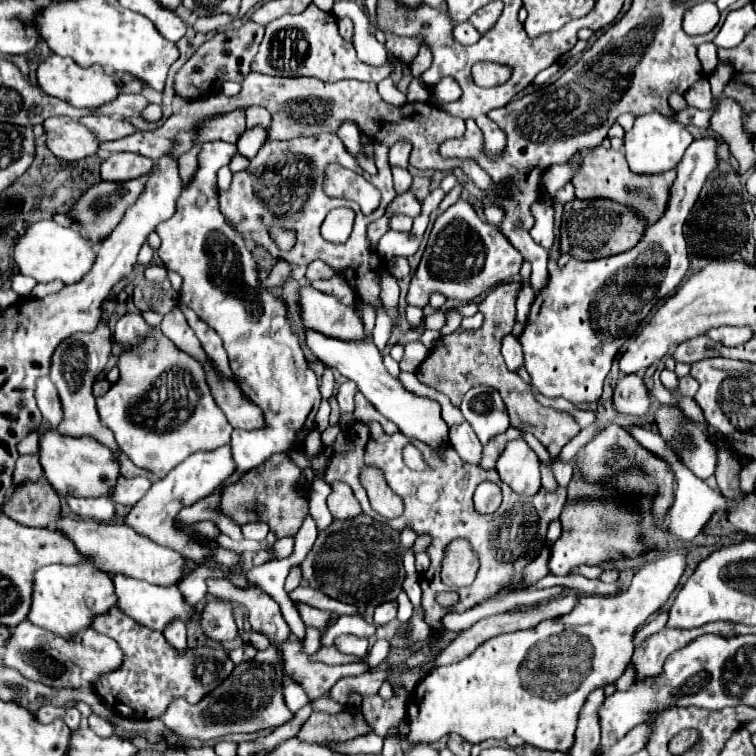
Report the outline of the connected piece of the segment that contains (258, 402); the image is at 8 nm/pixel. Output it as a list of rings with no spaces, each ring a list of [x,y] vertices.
[[[204,143],[198,155],[200,167],[192,183],[182,191],[180,199],[176,201],[174,215],[162,221],[156,229],[162,241],[158,255],[164,267],[176,271],[184,281],[182,303],[194,309],[194,313],[220,335],[230,359],[234,383],[240,387],[244,397],[248,397],[248,401],[262,409],[266,423],[262,429],[232,431],[230,449],[232,459],[236,463],[236,471],[208,497],[196,501],[190,507],[184,507],[176,515],[174,527],[182,531],[184,525],[208,519],[218,525],[220,533],[232,539],[242,539],[240,525],[232,517],[224,515],[220,507],[224,487],[238,483],[240,475],[260,465],[260,461],[266,461],[270,455],[286,453],[288,449],[292,449],[298,443],[300,431],[306,431],[304,425],[314,423],[322,395],[318,391],[318,379],[308,367],[300,349],[300,339],[290,329],[284,303],[256,287],[256,259],[246,249],[242,235],[226,223],[224,215],[218,209],[216,171],[222,165],[228,165],[234,153],[234,143]]]

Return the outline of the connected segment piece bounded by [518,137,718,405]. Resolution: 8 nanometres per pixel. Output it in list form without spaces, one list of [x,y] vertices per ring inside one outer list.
[[[704,137],[692,141],[692,145],[686,149],[682,161],[676,167],[676,181],[670,187],[670,201],[664,215],[654,225],[648,225],[644,237],[636,247],[620,255],[596,261],[578,261],[578,259],[568,261],[564,269],[560,269],[556,261],[548,263],[548,275],[550,275],[548,285],[544,287],[544,293],[536,295],[526,327],[518,337],[524,349],[524,367],[530,373],[532,385],[536,387],[538,393],[546,397],[562,397],[574,405],[588,405],[600,399],[602,383],[610,371],[610,365],[618,349],[644,321],[644,317],[650,313],[656,301],[676,291],[676,287],[680,285],[680,281],[688,271],[688,251],[682,227],[702,189],[702,183],[718,165],[716,149],[718,149],[716,137]]]

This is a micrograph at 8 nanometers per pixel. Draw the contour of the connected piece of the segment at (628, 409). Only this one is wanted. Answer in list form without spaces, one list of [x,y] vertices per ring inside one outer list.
[[[638,375],[622,377],[614,387],[612,407],[616,413],[624,413],[624,415],[636,415],[636,417],[646,415],[650,409],[650,401],[644,381]]]

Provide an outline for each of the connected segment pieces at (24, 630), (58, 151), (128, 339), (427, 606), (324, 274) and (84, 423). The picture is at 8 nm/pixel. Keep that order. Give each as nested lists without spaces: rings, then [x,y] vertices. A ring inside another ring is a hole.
[[[22,621],[14,627],[14,633],[6,641],[6,651],[2,657],[6,667],[18,669],[24,677],[32,681],[40,681],[50,687],[92,687],[100,673],[112,671],[120,665],[122,653],[116,641],[100,635],[92,629],[84,629],[76,633],[76,637],[64,639],[56,633],[48,633],[32,625],[30,621]]]
[[[50,117],[42,123],[46,147],[64,161],[80,161],[88,155],[98,153],[96,139],[70,117]]]
[[[126,313],[118,323],[116,323],[116,331],[114,337],[116,341],[120,341],[124,347],[134,345],[136,341],[142,341],[142,337],[150,331],[152,327],[146,325],[144,317],[140,313]]]
[[[368,423],[366,433],[356,433],[356,431],[350,433],[350,439],[354,441],[354,451],[350,451],[344,457],[330,459],[324,479],[326,479],[326,483],[346,481],[354,489],[354,495],[360,501],[362,511],[366,515],[374,517],[374,519],[380,519],[380,515],[370,507],[368,495],[366,495],[366,491],[364,491],[358,477],[360,477],[362,469],[368,467],[368,465],[374,465],[374,467],[382,469],[388,487],[404,501],[404,513],[400,517],[388,519],[384,523],[390,523],[392,529],[396,529],[396,531],[402,531],[404,525],[410,525],[416,533],[430,533],[432,535],[432,545],[428,547],[430,567],[428,567],[428,571],[424,571],[420,575],[422,607],[426,611],[424,619],[426,619],[426,623],[430,625],[432,631],[438,633],[438,631],[444,629],[442,619],[446,615],[444,609],[438,607],[434,597],[436,597],[438,591],[448,591],[448,587],[440,579],[440,571],[436,571],[436,559],[444,559],[446,547],[458,537],[464,537],[472,545],[472,551],[478,555],[478,561],[480,561],[480,569],[478,569],[478,575],[476,575],[476,581],[472,583],[472,587],[466,587],[464,591],[458,591],[458,595],[460,595],[460,603],[456,605],[458,613],[462,613],[466,609],[472,609],[472,607],[476,607],[476,605],[480,605],[484,601],[490,601],[492,597],[496,597],[504,589],[510,589],[512,593],[526,589],[526,585],[522,581],[522,571],[532,561],[532,557],[536,557],[536,551],[542,549],[542,545],[546,541],[548,523],[560,517],[560,511],[562,511],[562,507],[566,503],[566,495],[568,495],[568,491],[564,487],[556,487],[554,491],[542,487],[530,499],[534,511],[528,511],[526,515],[508,515],[508,517],[522,517],[522,519],[508,519],[508,529],[498,531],[500,527],[500,521],[497,521],[497,516],[500,516],[499,512],[494,513],[492,518],[480,514],[474,515],[472,513],[472,509],[474,509],[473,499],[472,505],[464,505],[464,509],[460,509],[460,495],[466,495],[464,491],[470,489],[473,498],[474,490],[483,481],[492,481],[500,488],[509,487],[500,480],[495,469],[485,470],[480,466],[463,462],[454,448],[449,445],[446,453],[438,452],[438,462],[431,464],[434,467],[422,471],[422,473],[410,471],[406,467],[404,459],[402,459],[402,449],[408,443],[408,439],[402,433],[386,435],[378,423]],[[466,481],[468,481],[468,485],[466,485]],[[497,532],[500,533],[498,535],[498,544],[493,542]],[[526,555],[530,555],[530,557],[526,557]]]
[[[314,261],[308,265],[308,271],[306,271],[306,277],[310,281],[314,279],[330,279],[334,275],[334,269],[328,269],[328,265],[324,265],[322,261]]]
[[[100,321],[92,333],[74,333],[56,347],[50,365],[50,379],[58,389],[58,397],[62,401],[62,411],[64,411],[64,417],[56,429],[72,437],[94,437],[112,451],[114,461],[120,465],[120,457],[118,457],[120,449],[114,441],[112,431],[100,423],[92,395],[92,385],[100,375],[100,371],[106,367],[110,351],[112,351],[112,333],[108,329],[108,323]]]

